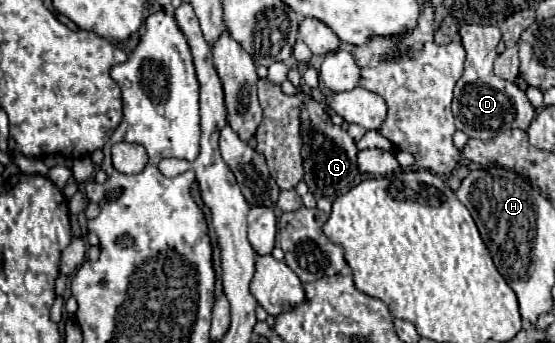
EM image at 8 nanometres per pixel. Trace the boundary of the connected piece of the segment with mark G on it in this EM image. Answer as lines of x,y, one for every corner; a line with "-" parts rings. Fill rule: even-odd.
285,81
281,85
285,95
297,95
297,93
307,93
309,99
301,105
301,139
303,139
303,147
301,147
301,157
303,157
303,181
307,183
309,191
315,197
325,197
329,201
333,201
335,197
339,197
341,193
347,193
359,177
357,171
357,147
355,141
347,135
347,131
343,131
339,125
333,125
329,113
315,101
311,99
311,93
307,87
295,87
289,81

